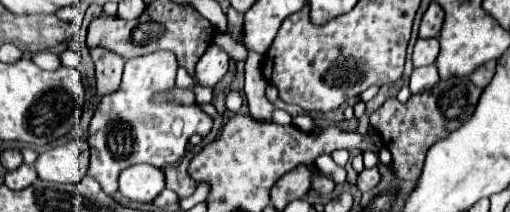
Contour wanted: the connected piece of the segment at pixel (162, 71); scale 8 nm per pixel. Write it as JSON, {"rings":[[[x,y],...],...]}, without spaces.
{"rings":[[[168,50],[130,58],[126,60],[120,88],[114,94],[100,98],[88,126],[88,176],[98,180],[106,194],[114,194],[118,190],[118,174],[124,168],[142,162],[164,168],[166,164],[176,162],[184,156],[188,138],[192,134],[200,134],[204,138],[212,130],[212,118],[200,110],[198,104],[180,106],[176,102],[154,102],[152,96],[170,92],[174,88],[176,70],[176,58]]]}

